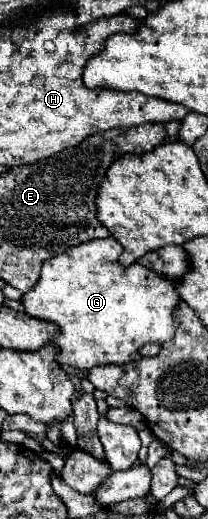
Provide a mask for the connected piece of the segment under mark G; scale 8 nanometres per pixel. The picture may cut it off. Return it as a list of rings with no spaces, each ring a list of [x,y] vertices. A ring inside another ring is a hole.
[[[112,238],[104,240],[88,240],[70,248],[42,264],[38,284],[22,294],[20,304],[24,306],[24,314],[30,318],[54,324],[58,332],[52,336],[52,342],[60,348],[56,354],[56,362],[60,366],[68,364],[78,370],[90,370],[92,366],[102,364],[124,364],[136,358],[136,352],[148,342],[168,342],[172,338],[172,330],[176,330],[174,312],[180,296],[176,294],[176,280],[158,278],[152,270],[132,264],[128,268],[120,266],[118,256],[122,246]]]

